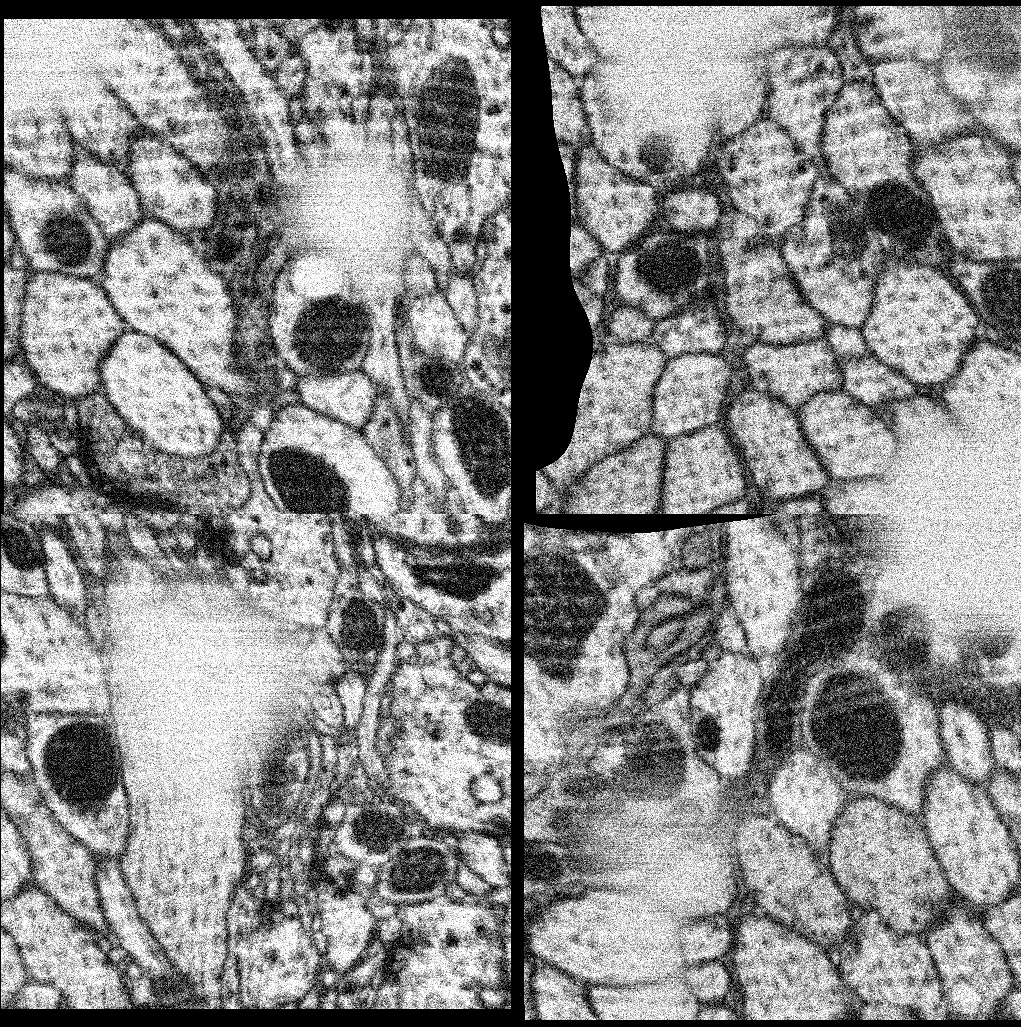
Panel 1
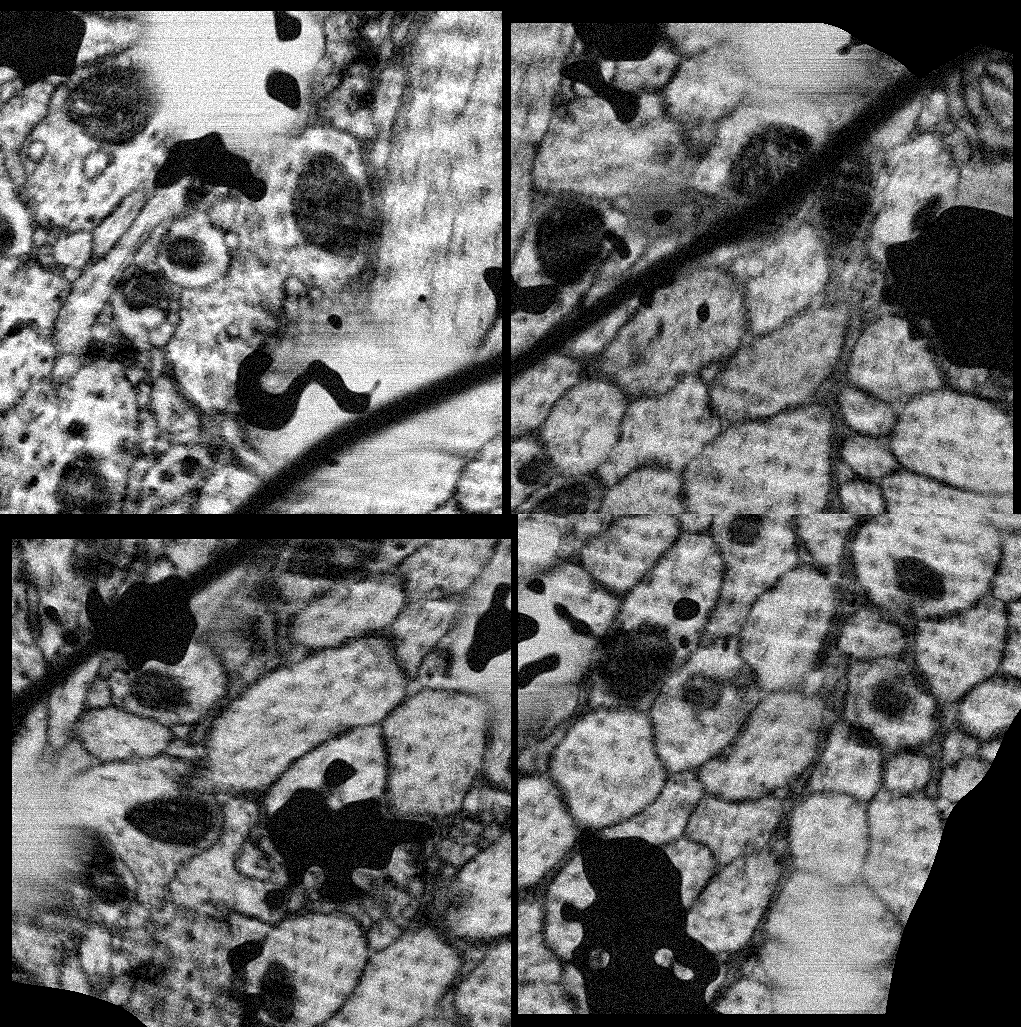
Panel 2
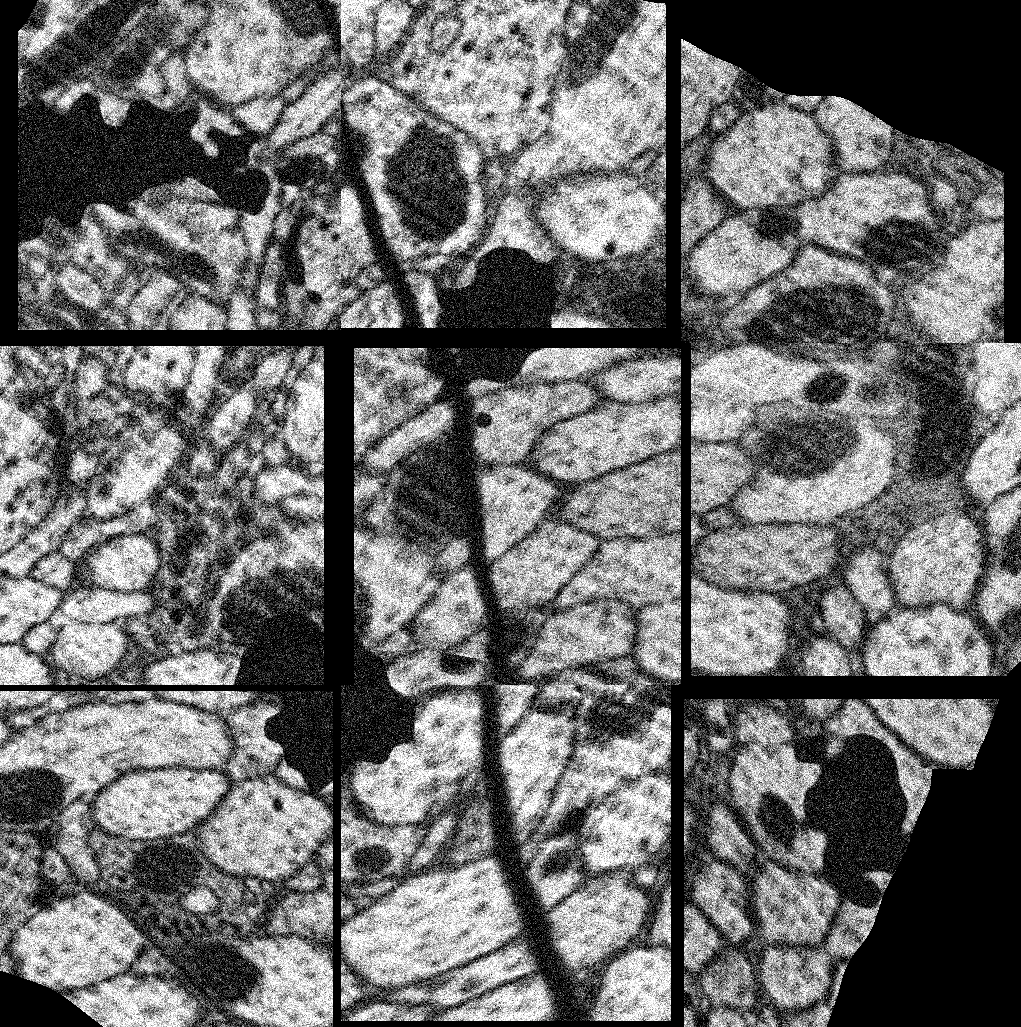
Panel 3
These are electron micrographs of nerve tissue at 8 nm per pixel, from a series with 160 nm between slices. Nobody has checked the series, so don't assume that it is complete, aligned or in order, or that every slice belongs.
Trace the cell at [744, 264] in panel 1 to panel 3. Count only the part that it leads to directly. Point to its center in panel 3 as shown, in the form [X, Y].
[585, 929]

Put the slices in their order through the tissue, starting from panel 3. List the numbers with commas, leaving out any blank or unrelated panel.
3, 2, 1

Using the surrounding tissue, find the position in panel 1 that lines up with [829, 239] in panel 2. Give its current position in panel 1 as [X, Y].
[790, 770]

